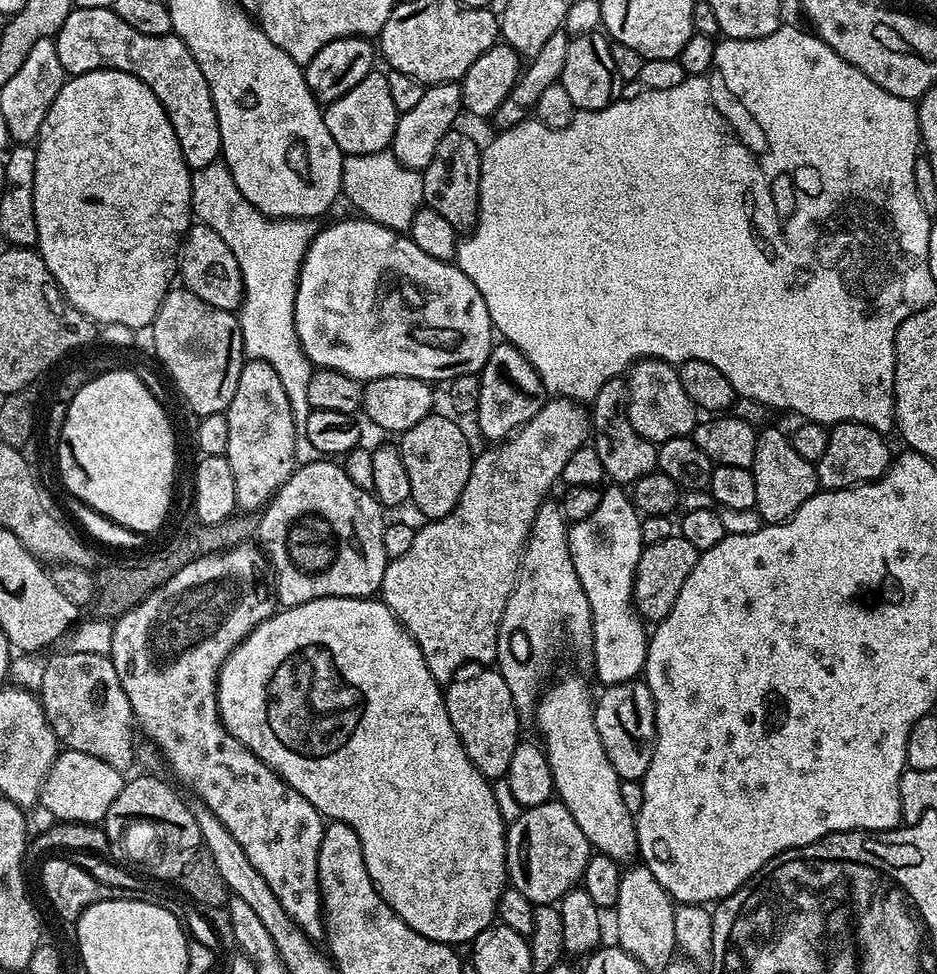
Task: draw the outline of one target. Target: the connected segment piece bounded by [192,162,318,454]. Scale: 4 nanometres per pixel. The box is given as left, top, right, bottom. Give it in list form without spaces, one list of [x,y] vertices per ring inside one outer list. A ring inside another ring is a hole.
[[[223,162],[197,168],[192,172],[192,211],[199,223],[210,226],[210,230],[218,230],[226,246],[234,250],[234,258],[238,260],[244,283],[244,301],[240,303],[238,319],[242,330],[245,357],[248,360],[261,360],[274,366],[278,378],[282,381],[282,387],[286,389],[286,398],[290,398],[290,410],[294,414],[296,423],[296,451],[300,454],[311,453],[310,438],[306,438],[306,418],[310,411],[306,390],[310,386],[314,365],[308,361],[308,355],[304,353],[298,342],[298,334],[294,326],[294,298],[304,255],[318,231],[317,221],[277,220],[270,216],[263,216],[255,206],[246,202],[246,198],[242,198],[242,190],[238,190],[228,165]]]

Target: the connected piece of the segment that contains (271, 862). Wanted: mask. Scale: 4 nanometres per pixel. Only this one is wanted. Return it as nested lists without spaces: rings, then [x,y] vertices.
[[[246,543],[225,552],[203,556],[182,566],[182,570],[175,572],[138,606],[115,617],[110,655],[114,670],[118,670],[118,682],[122,682],[126,698],[130,698],[139,731],[143,735],[145,732],[156,743],[157,750],[164,755],[173,774],[193,792],[191,795],[202,801],[216,815],[218,822],[222,822],[222,826],[234,834],[238,846],[246,850],[246,858],[250,858],[254,870],[258,870],[258,874],[266,878],[266,886],[274,890],[274,898],[278,898],[282,910],[290,914],[292,921],[311,940],[319,941],[326,932],[318,880],[325,817],[273,768],[266,766],[249,748],[242,746],[242,742],[230,734],[230,730],[226,730],[216,701],[216,680],[220,676],[220,667],[263,620],[273,615],[273,600],[274,592],[266,575],[266,557],[259,547]]]

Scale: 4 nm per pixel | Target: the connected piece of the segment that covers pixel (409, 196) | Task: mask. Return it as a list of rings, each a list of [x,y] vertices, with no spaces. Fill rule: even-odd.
[[[388,150],[368,155],[345,155],[341,191],[365,219],[406,232],[424,201],[424,178],[419,171],[403,167]]]

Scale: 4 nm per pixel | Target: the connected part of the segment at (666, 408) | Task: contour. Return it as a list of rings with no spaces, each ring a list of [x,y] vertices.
[[[637,360],[626,373],[630,426],[651,444],[659,446],[670,438],[691,436],[698,423],[698,409],[682,390],[680,373],[664,360]]]

